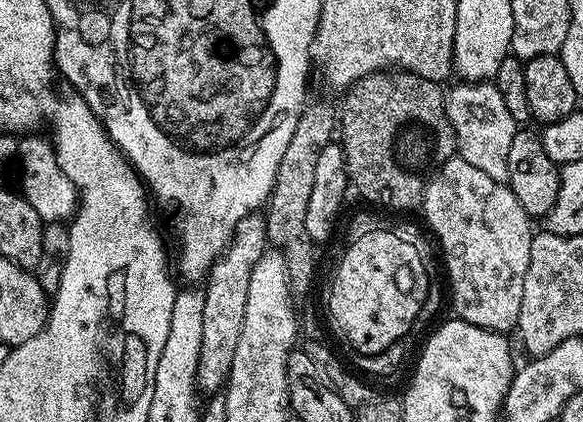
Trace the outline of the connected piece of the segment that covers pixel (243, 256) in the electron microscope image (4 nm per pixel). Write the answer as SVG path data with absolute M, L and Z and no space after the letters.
M259 212L250 214L241 220L241 224L237 224L230 244L223 249L223 255L211 265L211 271L207 273L203 290L205 308L201 316L201 360L197 360L195 377L200 391L219 392L224 389L233 364L233 352L237 352L237 340L241 340L241 324L245 324L249 276L253 276L257 260L261 260L268 250L266 217Z

